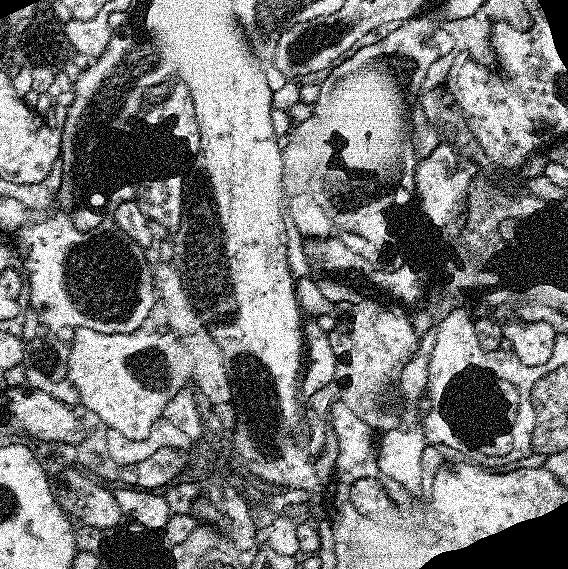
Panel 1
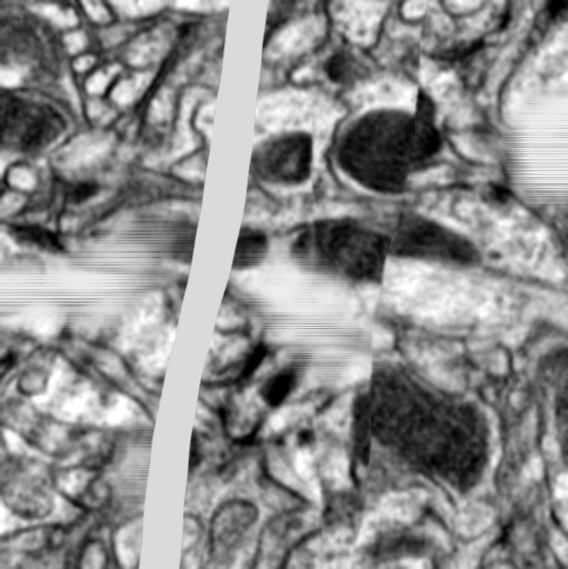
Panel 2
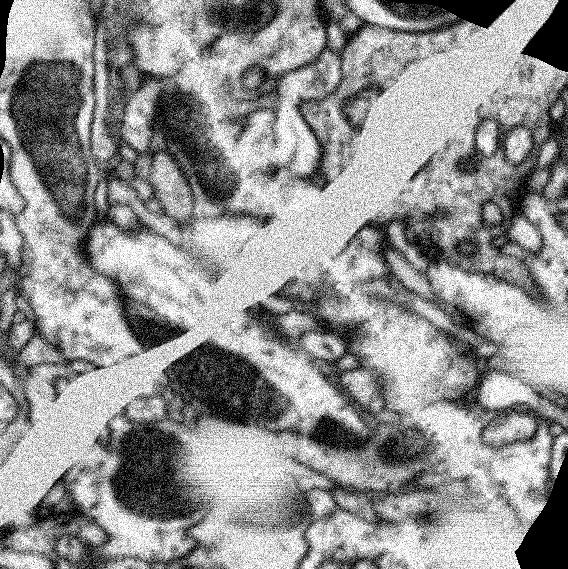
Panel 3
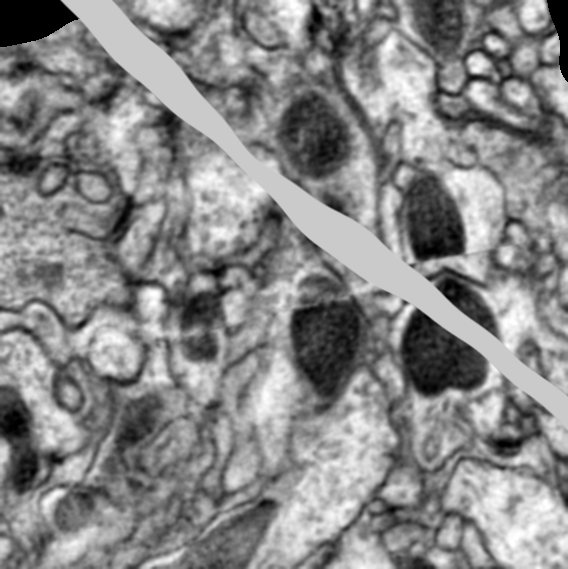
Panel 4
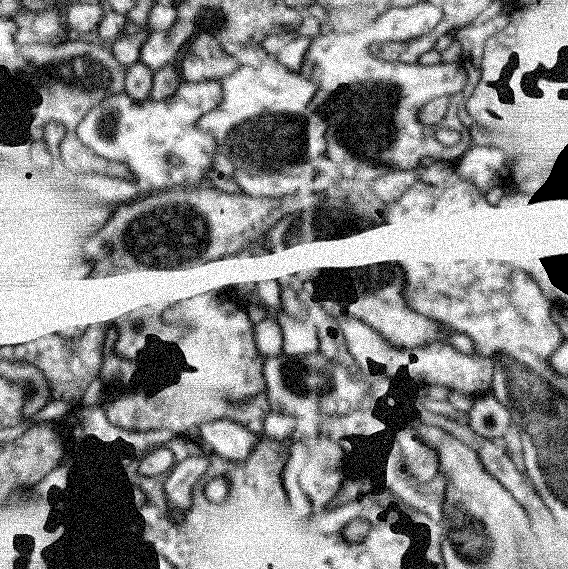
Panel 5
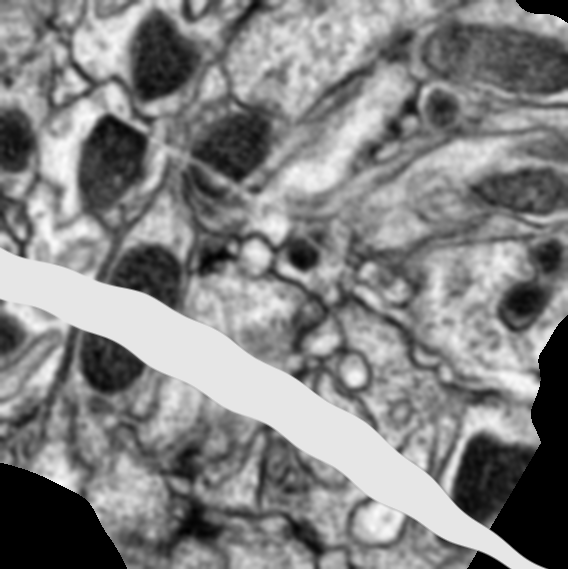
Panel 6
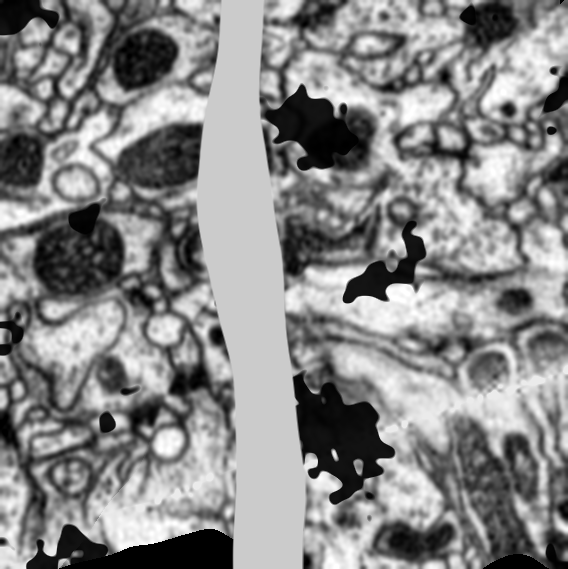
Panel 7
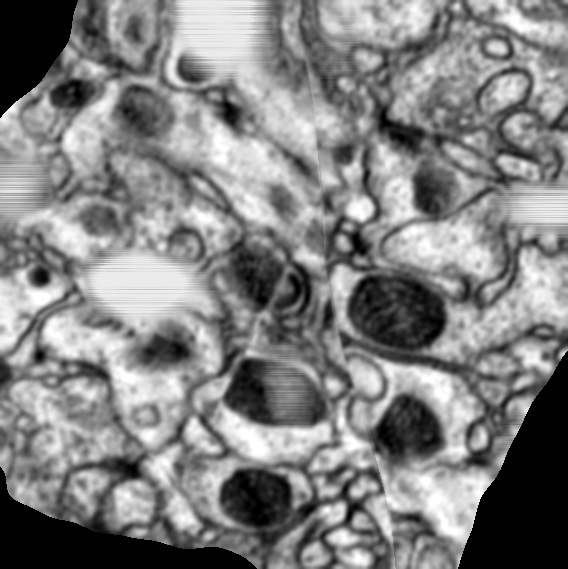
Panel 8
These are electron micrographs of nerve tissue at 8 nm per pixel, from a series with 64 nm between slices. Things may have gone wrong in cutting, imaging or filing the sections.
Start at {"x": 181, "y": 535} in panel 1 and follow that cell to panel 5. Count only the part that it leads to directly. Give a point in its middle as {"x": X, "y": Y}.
{"x": 139, "y": 80}

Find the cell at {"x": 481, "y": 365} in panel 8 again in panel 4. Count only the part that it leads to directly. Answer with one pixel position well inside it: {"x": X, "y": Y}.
{"x": 322, "y": 67}

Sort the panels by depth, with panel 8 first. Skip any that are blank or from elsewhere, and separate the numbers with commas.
8, 7, 6, 5, 4, 3, 2, 1

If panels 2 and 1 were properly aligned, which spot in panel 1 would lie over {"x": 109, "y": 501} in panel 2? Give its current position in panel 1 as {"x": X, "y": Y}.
{"x": 539, "y": 318}

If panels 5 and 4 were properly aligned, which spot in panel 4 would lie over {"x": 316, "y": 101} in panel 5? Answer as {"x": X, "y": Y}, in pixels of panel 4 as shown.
{"x": 466, "y": 287}

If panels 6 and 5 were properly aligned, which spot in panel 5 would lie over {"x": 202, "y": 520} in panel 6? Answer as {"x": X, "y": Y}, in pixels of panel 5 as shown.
{"x": 74, "y": 433}

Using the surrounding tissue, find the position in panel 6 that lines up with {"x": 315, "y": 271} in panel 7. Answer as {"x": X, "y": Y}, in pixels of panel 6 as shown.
{"x": 266, "y": 193}

